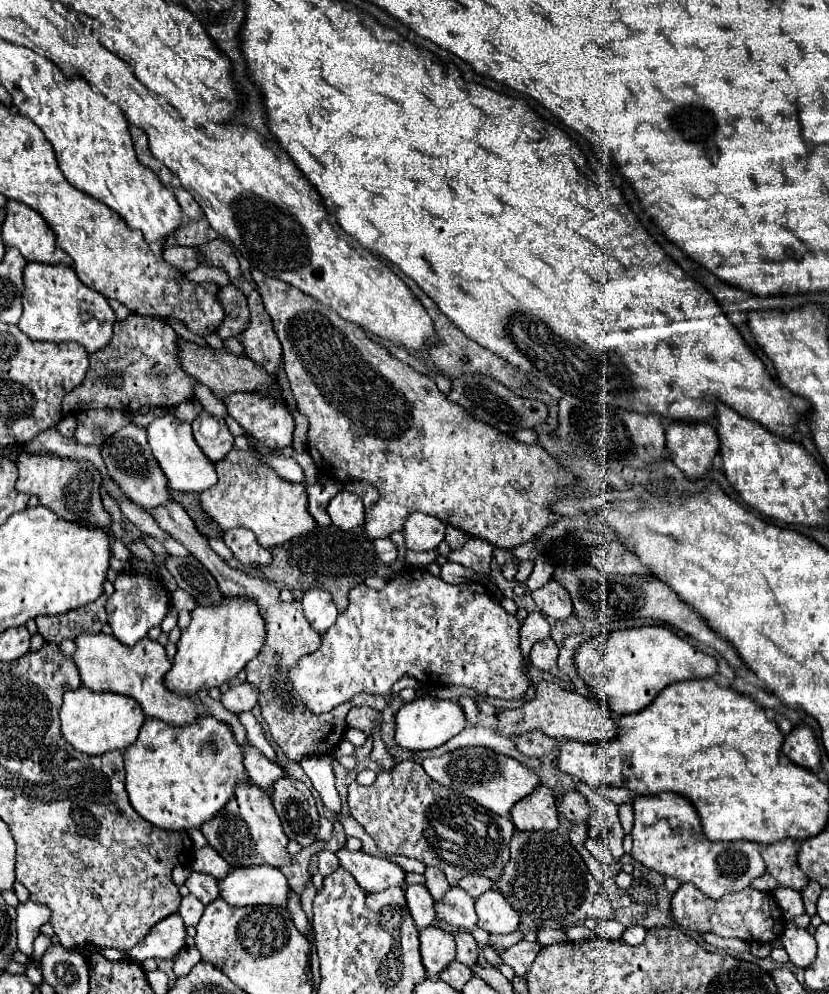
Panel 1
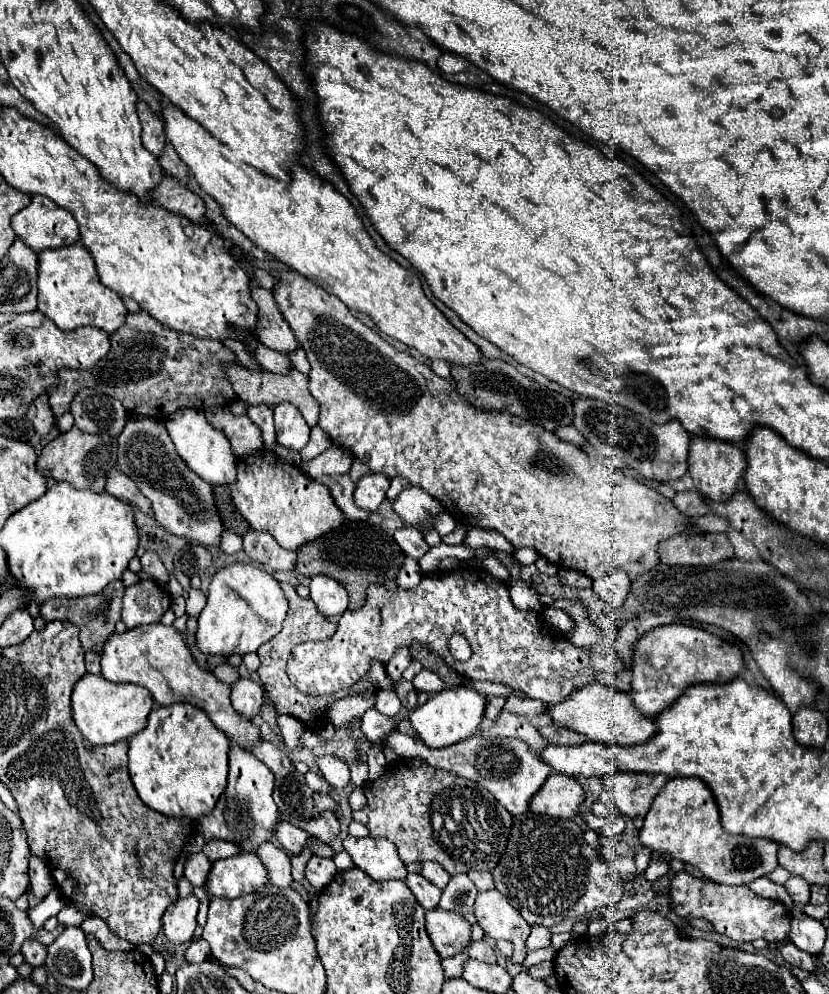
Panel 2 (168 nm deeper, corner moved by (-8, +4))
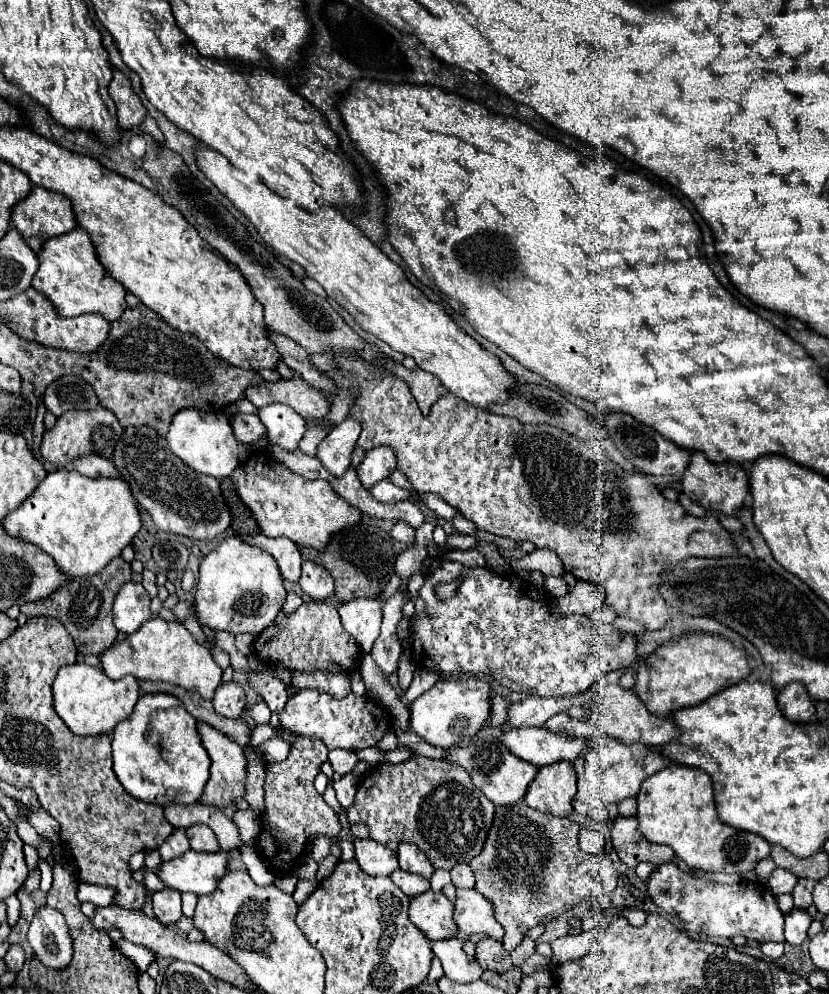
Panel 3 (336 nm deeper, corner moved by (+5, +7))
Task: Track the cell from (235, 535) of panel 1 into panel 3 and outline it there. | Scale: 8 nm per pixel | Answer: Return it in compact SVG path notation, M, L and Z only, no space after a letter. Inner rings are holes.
M249 534L249 536L241 536L245 544L251 544L255 548L261 548L263 552L271 554L273 560L279 566L279 572L285 580L289 582L297 582L301 576L301 564L303 558L297 550L297 544L285 538L269 538L265 534Z

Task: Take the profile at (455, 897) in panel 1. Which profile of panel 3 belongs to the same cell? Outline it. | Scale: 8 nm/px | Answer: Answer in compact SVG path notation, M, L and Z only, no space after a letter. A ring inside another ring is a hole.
M435 870L429 884L431 884L433 892L441 892L445 886L451 886L451 876L447 872L443 872L443 870Z

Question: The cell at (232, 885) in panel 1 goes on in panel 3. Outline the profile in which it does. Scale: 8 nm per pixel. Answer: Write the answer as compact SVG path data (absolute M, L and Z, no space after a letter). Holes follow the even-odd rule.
M189 850L187 854L163 862L159 870L159 878L173 890L179 892L195 892L197 896L205 896L215 892L219 880L229 872L229 856L225 852L203 854Z

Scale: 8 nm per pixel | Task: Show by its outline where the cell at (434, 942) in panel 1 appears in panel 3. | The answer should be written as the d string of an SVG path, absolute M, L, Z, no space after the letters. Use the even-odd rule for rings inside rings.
M427 890L423 896L411 900L409 920L431 940L447 940L457 936L459 928L453 920L453 902L445 894Z

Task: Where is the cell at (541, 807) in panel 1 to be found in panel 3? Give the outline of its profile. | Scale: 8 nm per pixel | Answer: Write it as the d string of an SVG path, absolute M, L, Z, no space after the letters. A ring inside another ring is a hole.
M559 762L543 766L535 780L531 782L525 804L551 814L551 816L569 816L573 812L573 796L577 794L577 776L569 762Z

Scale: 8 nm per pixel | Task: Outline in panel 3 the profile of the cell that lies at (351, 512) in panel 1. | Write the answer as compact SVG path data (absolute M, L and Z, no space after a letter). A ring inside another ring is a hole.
M373 448L355 470L361 486L369 490L395 470L395 454L389 448Z

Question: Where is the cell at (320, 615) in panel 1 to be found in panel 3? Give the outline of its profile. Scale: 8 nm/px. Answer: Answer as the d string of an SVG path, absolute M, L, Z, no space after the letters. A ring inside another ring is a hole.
M309 560L303 562L303 574L299 578L299 586L311 600L325 602L333 596L333 578L331 574L321 568L319 564L313 564Z

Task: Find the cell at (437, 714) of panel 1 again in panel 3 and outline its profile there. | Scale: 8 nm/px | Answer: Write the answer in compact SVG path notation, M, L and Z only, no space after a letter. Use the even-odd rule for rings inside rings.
M451 678L439 680L425 694L415 698L409 706L411 730L423 738L427 744L437 748L451 748L461 744L465 738L471 738L489 718L489 684L479 678Z

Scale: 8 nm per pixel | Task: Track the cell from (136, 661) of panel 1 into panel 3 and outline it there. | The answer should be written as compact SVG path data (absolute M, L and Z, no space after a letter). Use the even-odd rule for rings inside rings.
M149 618L139 630L127 634L121 642L115 642L99 658L103 672L111 680L121 680L131 674L139 682L169 682L197 692L203 700L211 700L215 688L221 684L221 668L215 664L209 650L201 646L181 622L167 622L163 618Z

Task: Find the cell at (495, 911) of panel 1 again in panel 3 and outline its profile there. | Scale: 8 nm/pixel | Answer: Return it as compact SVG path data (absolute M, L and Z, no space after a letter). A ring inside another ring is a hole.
M457 890L455 900L455 924L463 934L487 932L495 940L503 940L505 930L495 920L495 908L491 900L473 890Z

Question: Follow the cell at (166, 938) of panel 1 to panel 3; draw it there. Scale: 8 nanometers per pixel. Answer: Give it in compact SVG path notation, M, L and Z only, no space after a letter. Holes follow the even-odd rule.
M171 888L155 892L153 894L153 912L161 924L173 926L183 916L181 914L181 894Z

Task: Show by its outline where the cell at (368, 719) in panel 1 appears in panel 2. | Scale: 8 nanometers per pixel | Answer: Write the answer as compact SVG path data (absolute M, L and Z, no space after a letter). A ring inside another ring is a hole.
M364 691L360 695L348 695L344 699L338 699L334 703L330 703L328 707L328 721L338 725L338 727L346 727L346 723L352 719L352 717L362 717L366 709L374 707L376 703L376 697L372 691Z

